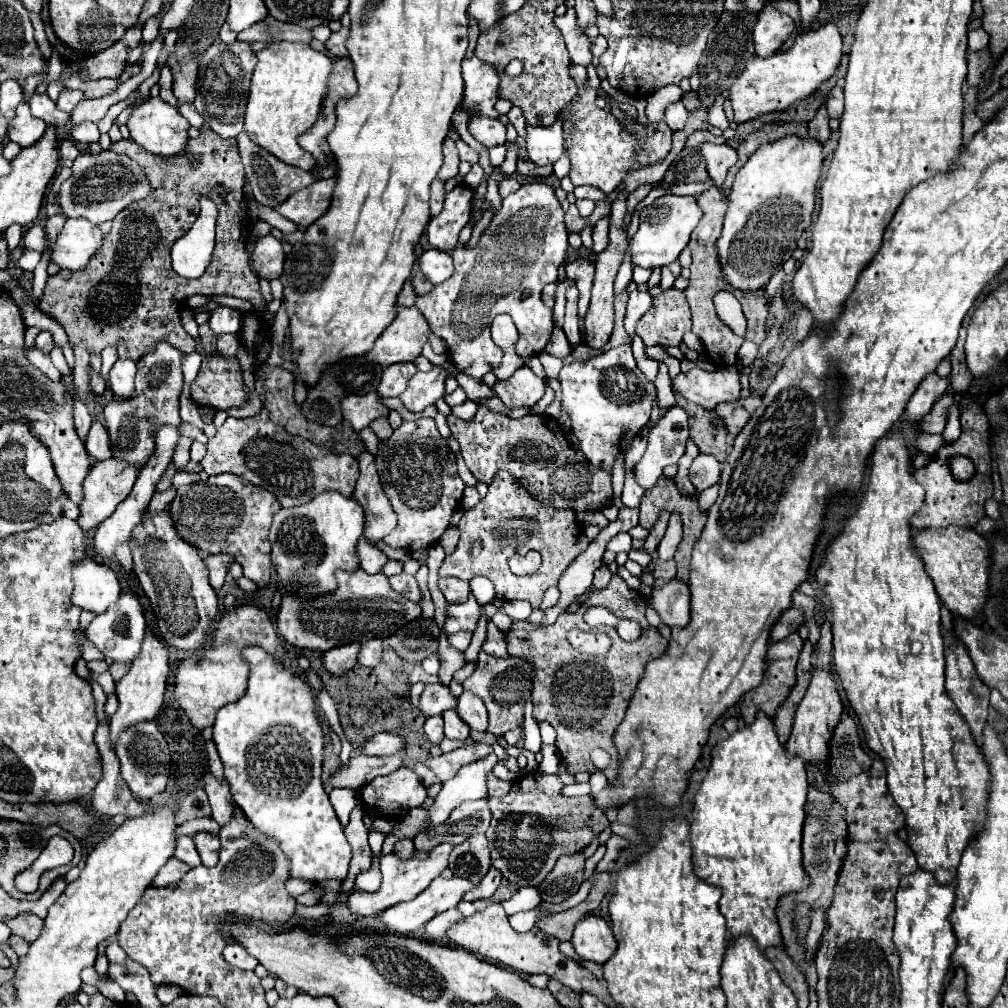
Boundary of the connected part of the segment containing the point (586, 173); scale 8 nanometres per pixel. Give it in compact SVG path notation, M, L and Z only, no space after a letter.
M587 66L587 82L579 86L577 96L573 98L567 112L561 114L563 122L571 122L573 134L565 140L563 148L569 154L571 170L569 178L573 186L597 186L603 192L613 192L625 178L625 174L653 166L665 160L665 156L671 150L671 138L673 130L665 122L657 124L639 124L635 120L619 120L611 112L597 108L595 98L599 90L599 76L595 72L595 66Z

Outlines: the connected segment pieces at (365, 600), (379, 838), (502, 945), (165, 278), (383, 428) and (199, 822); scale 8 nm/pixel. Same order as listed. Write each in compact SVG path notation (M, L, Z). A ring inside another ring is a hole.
M365 570L337 572L337 582L337 592L323 600L297 600L295 596L283 596L281 610L277 614L277 628L287 644L325 652L351 642L389 638L405 624L421 618L421 606L399 596L389 586L389 580L383 572L373 576Z
M377 830L369 832L369 846L371 846L371 850L373 850L373 856L375 856L375 858L379 858L379 856L381 856L383 840L385 840L385 834L381 834L381 832L377 832Z
M491 904L485 910L475 912L473 916L461 920L451 930L447 930L447 938L459 948L465 948L481 958L499 962L501 966L517 968L517 972L547 974L549 978L559 980L567 988L573 988L577 992L595 992L599 998L601 998L601 994L605 994L605 990L599 984L593 990L591 977L595 976L585 966L577 964L575 960L571 960L559 952L559 940L555 936L549 936L543 930L539 930L537 924L529 932L523 932L523 934L515 932L509 924L509 916L505 914L505 910L499 904Z
M207 124L199 128L197 138L189 138L185 152L177 156L157 156L151 152L145 152L135 142L129 140L119 140L109 146L111 152L115 154L125 154L131 160L135 160L151 186L151 194L145 200L137 200L123 208L115 218L113 218L113 228L109 234L103 236L103 242L99 250L93 254L89 264L81 270L59 270L55 276L49 276L45 292L39 300L39 310L43 314L53 316L55 320L61 322L65 328L71 344L77 342L87 342L89 352L101 354L105 346L115 346L119 352L119 358L131 358L139 360L143 356L143 350L147 344L155 342L167 342L179 351L190 354L195 351L195 340L185 330L179 318L179 312L185 304L185 300L193 294L231 294L237 298L249 300L255 308L265 306L261 292L259 292L259 280L251 274L249 270L249 254L245 250L247 238L249 238L249 210L247 210L247 200L243 194L243 164L239 156L239 146L235 138L221 138L217 136ZM191 156L199 156L201 166L197 170L191 168ZM197 194L203 194L211 198L217 206L217 240L215 240L215 250L209 268L201 278L189 280L183 276L177 276L175 270L171 268L171 256L169 250L157 250L157 248L171 248L175 240L185 236L193 222L197 220Z
M377 418L377 420L373 420L371 424L369 424L371 428L373 428L373 432L377 434L377 438L383 442L383 440L387 440L391 434L393 434L393 428L389 426L389 422L387 422L387 418Z
M195 818L195 820L189 820L183 826L179 826L176 835L189 834L189 836L195 836L197 832L213 832L213 834L217 834L219 824L213 818Z

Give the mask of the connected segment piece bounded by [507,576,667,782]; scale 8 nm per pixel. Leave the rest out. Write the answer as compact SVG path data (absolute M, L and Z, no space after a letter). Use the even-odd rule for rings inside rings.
M613 576L609 586L599 592L593 592L577 612L559 614L557 622L551 628L547 628L547 632L523 620L515 622L513 630L507 634L509 654L525 658L529 664L533 664L533 704L535 704L533 716L539 722L547 720L555 728L557 732L555 748L569 774L599 772L599 768L593 766L589 754L593 748L603 748L611 756L611 764L603 768L603 774L607 776L609 782L617 780L619 756L617 750L613 748L613 732L623 720L623 714L635 692L635 686L643 676L645 664L653 658L659 658L667 648L667 640L659 634L659 630L647 624L645 608L647 608L645 596L637 590L631 590L621 576ZM591 606L605 606L619 618L637 620L643 628L641 638L635 642L625 642L619 638L615 628L601 626L595 630L605 632L613 640L613 646L607 654L589 656L573 650L571 644L567 642L567 632L573 626L589 630L589 626L583 622L583 612Z

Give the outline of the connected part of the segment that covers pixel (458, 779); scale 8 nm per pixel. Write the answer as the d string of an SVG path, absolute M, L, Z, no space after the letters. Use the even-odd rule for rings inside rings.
M491 754L489 758L463 766L455 778L443 782L443 788L437 794L433 806L429 808L429 816L421 832L429 834L435 826L443 824L449 818L451 810L455 810L461 802L485 798L487 796L487 774L491 774L497 760L499 758Z

